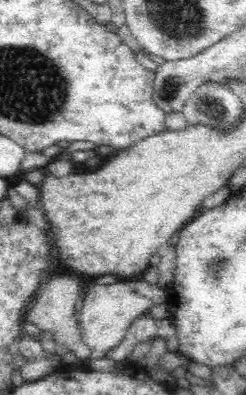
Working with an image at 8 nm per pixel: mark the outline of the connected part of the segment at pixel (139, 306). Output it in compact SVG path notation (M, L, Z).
M124 279L115 284L94 286L85 294L82 308L76 313L75 330L85 345L92 349L90 358L101 358L124 338L127 326L136 320L142 312L154 306L152 299L140 295L132 290Z

